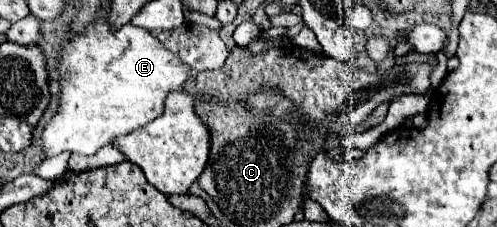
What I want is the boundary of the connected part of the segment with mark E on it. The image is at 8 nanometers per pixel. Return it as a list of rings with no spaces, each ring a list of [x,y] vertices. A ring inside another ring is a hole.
[[[104,19],[90,25],[84,35],[68,31],[58,71],[62,99],[56,117],[42,133],[46,157],[62,151],[94,155],[100,147],[160,117],[166,95],[184,91],[190,79],[190,67],[150,31],[132,23],[112,31]]]

